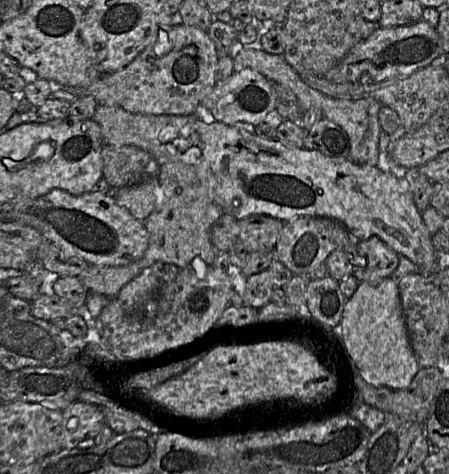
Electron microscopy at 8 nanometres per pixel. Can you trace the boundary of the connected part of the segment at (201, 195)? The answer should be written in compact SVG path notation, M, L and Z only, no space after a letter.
M98 103L93 119L99 124L104 143L110 145L134 145L150 153L159 165L158 180L160 185L160 199L151 214L142 221L149 234L148 247L143 256L123 266L90 266L78 275L78 278L88 290L108 298L116 298L120 290L133 278L142 273L156 261L171 263L179 268L190 264L194 257L200 257L207 265L213 265L217 250L210 239L210 229L222 216L222 208L213 202L215 178L207 161L200 161L197 152L188 150L188 142L184 139L187 124L195 120L204 122L196 114L141 114L131 113L118 105Z

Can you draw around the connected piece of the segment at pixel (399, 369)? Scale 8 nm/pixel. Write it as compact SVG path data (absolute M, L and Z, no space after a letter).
M390 277L376 285L359 282L352 297L344 304L338 336L354 370L376 387L392 390L407 388L421 369L405 325L398 283Z

